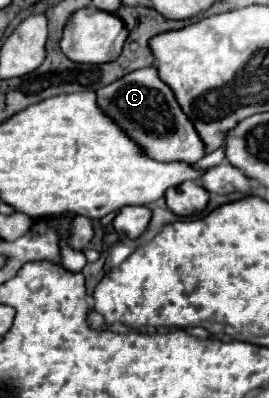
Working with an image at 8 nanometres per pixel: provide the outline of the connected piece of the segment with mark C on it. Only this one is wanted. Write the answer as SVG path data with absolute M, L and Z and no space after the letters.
M154 66L130 72L124 78L100 88L96 94L100 108L110 118L114 118L128 132L128 136L136 140L156 160L184 160L194 164L206 154L202 138L194 130L188 116L182 112L172 88L160 80Z

